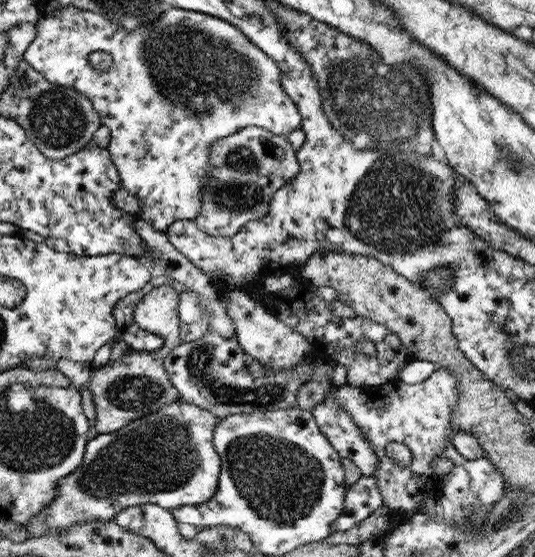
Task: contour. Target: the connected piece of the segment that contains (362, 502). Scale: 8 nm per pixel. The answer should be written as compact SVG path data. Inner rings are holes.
M373 476L362 477L347 489L343 510L335 520L335 531L343 532L355 528L357 524L369 518L374 510L384 504L377 480Z

